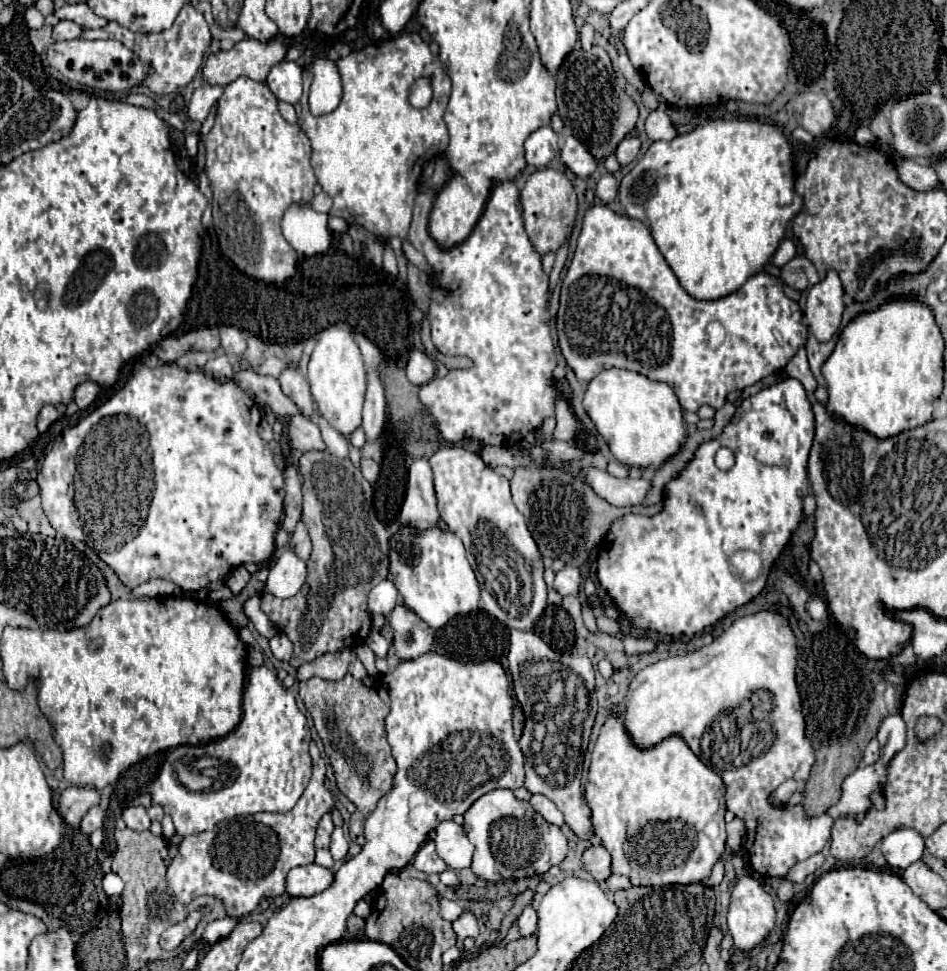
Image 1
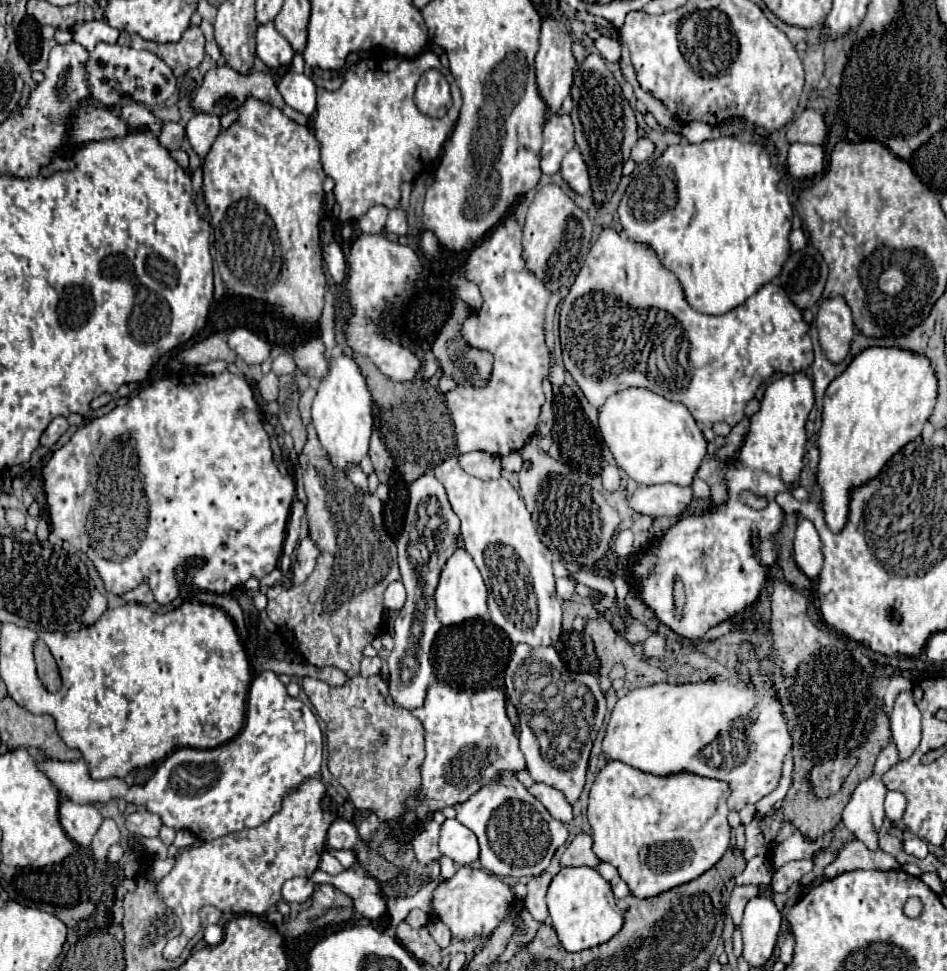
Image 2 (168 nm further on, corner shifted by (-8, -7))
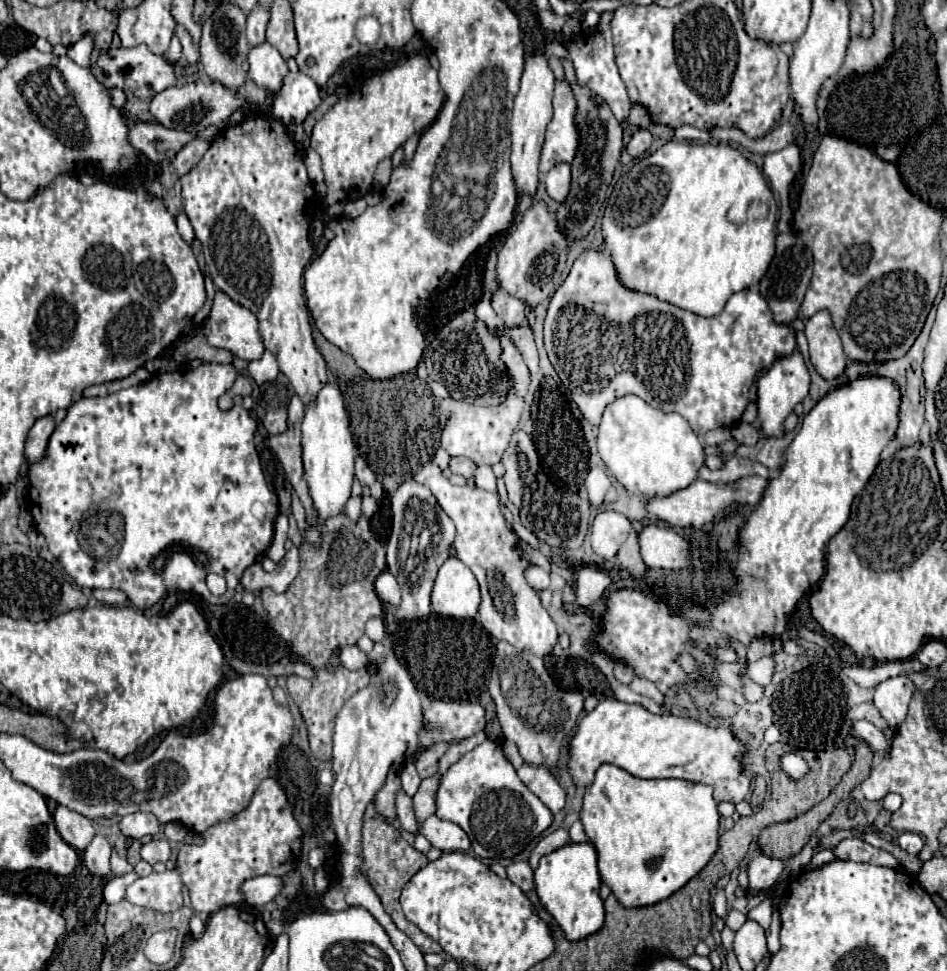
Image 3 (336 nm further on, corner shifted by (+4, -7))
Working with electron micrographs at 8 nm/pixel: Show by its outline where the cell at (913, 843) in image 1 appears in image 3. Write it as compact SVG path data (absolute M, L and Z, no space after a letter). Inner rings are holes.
M903 832L899 838L897 838L897 844L911 852L911 854L919 854L921 848L923 848L923 838L919 834L913 834L913 832Z

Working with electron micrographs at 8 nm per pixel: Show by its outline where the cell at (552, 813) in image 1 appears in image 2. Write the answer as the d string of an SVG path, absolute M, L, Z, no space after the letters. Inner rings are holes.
M535 782L535 784L529 788L529 792L545 804L545 808L549 810L549 814L551 814L553 818L557 818L557 820L561 820L561 822L565 822L565 824L571 822L571 818L573 818L571 804L567 802L567 798L565 798L565 794L563 794L561 790L553 788L553 786L549 786L549 784L543 784L543 782Z

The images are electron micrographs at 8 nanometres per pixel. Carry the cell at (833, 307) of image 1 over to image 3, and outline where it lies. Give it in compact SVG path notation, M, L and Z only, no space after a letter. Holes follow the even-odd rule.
M819 310L815 316L807 320L805 336L809 340L809 356L815 370L825 380L841 376L845 370L847 358L829 310Z

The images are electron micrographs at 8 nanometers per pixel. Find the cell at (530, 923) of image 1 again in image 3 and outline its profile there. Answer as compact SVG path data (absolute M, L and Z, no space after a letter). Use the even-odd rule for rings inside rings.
M517 862L517 864L507 866L507 876L525 894L533 890L533 868L527 862Z

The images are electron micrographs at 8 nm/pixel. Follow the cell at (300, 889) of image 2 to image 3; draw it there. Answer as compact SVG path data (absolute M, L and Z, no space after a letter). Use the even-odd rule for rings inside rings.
M257 876L243 884L243 894L247 904L265 906L273 902L283 890L283 880L277 876Z

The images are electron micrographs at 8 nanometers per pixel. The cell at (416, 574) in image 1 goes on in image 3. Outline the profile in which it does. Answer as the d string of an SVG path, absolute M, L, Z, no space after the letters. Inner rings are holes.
M449 556L439 568L433 592L431 608L441 616L469 620L479 610L479 584L473 572L455 556Z

